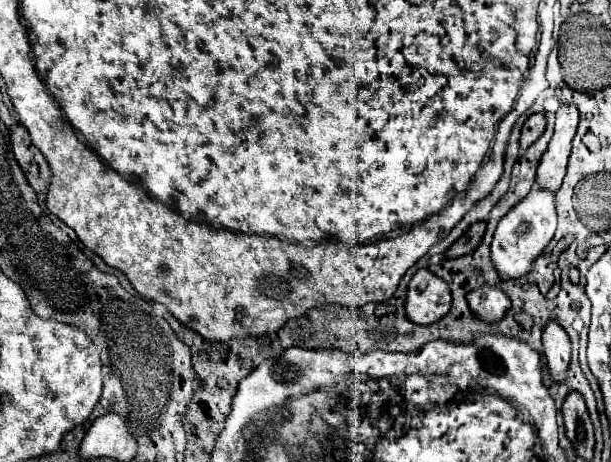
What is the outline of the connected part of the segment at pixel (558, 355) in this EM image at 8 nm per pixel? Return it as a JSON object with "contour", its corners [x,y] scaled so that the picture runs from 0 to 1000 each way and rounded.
{"contour":[[[897,695],[887,725],[890,768],[907,825],[920,825],[933,786],[933,729],[913,695]]]}

